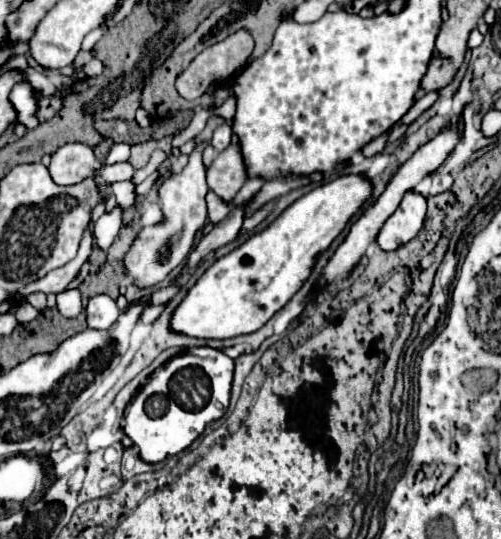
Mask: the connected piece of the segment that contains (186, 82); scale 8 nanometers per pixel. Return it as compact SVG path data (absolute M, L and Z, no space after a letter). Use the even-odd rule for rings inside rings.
M246 28L230 34L230 36L228 36L226 40L222 40L222 42L218 42L218 44L202 50L202 52L188 64L188 68L186 68L182 74L178 74L178 78L176 78L176 90L178 90L178 94L180 94L182 98L186 98L186 100L196 100L196 98L200 98L202 94L206 94L210 86L214 86L214 84L220 86L220 84L228 82L240 68L246 66L252 50L254 50L254 38L250 36L250 32L246 32Z

